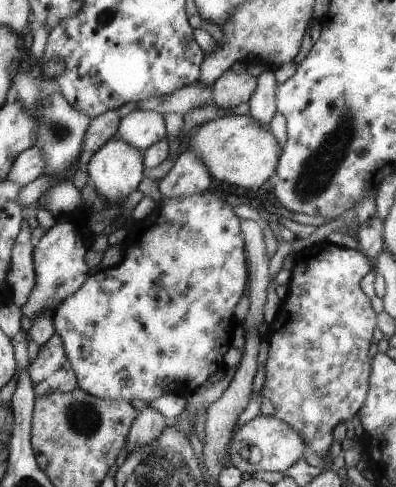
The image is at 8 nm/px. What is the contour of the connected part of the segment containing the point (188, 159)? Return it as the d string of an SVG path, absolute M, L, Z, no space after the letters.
M192 150L181 152L167 174L157 184L159 192L166 198L185 197L202 192L214 185L204 164L192 154Z

